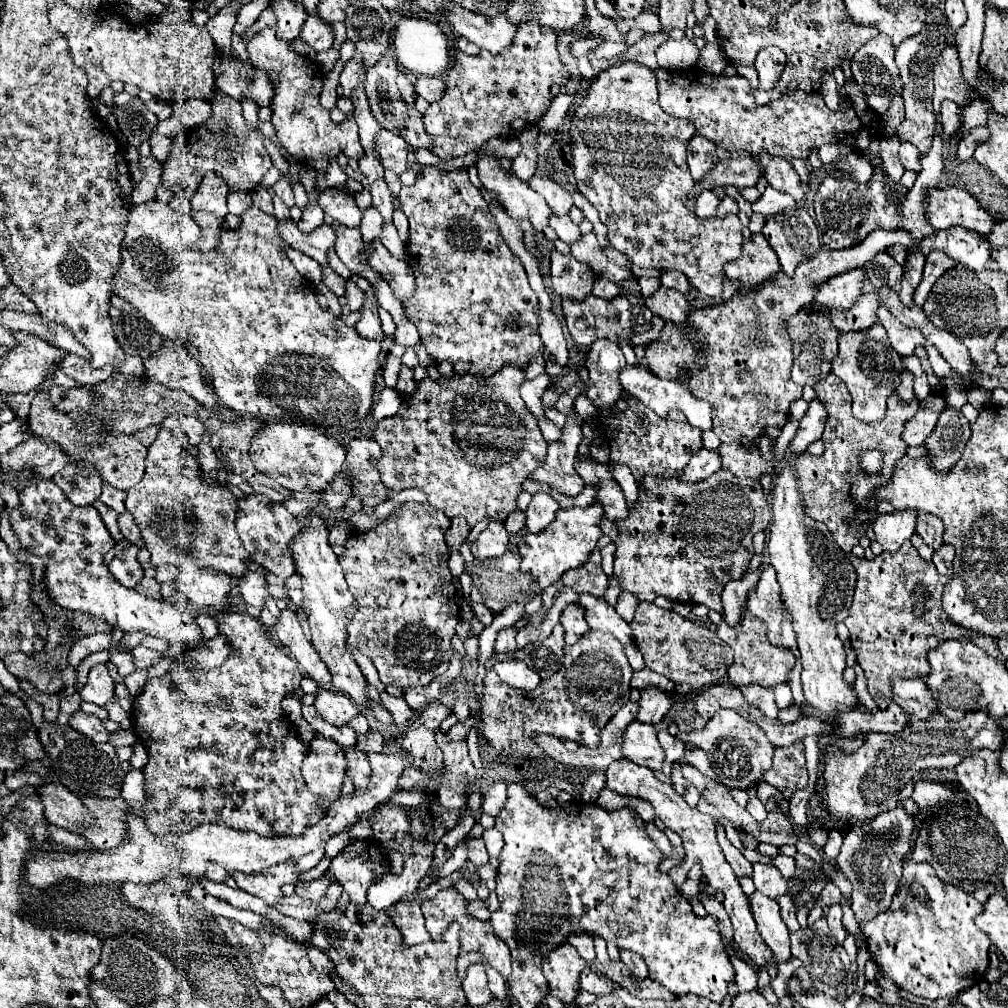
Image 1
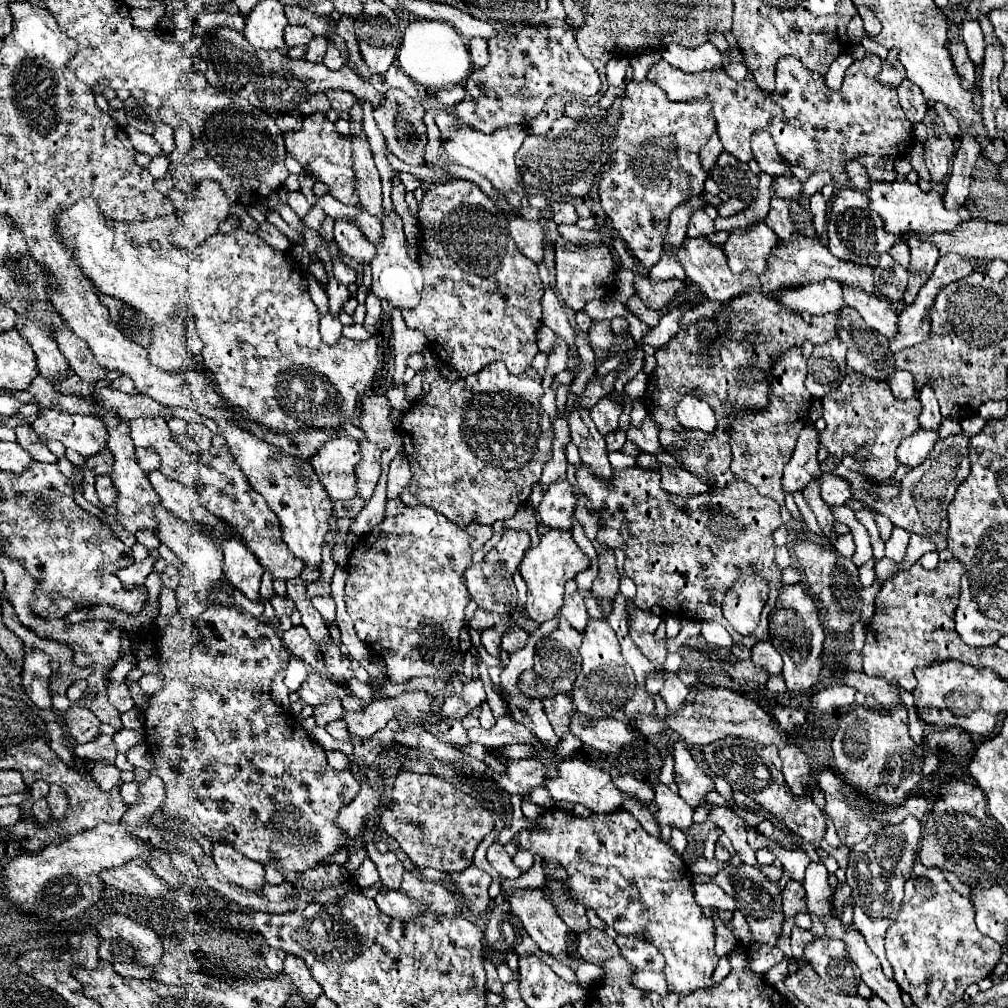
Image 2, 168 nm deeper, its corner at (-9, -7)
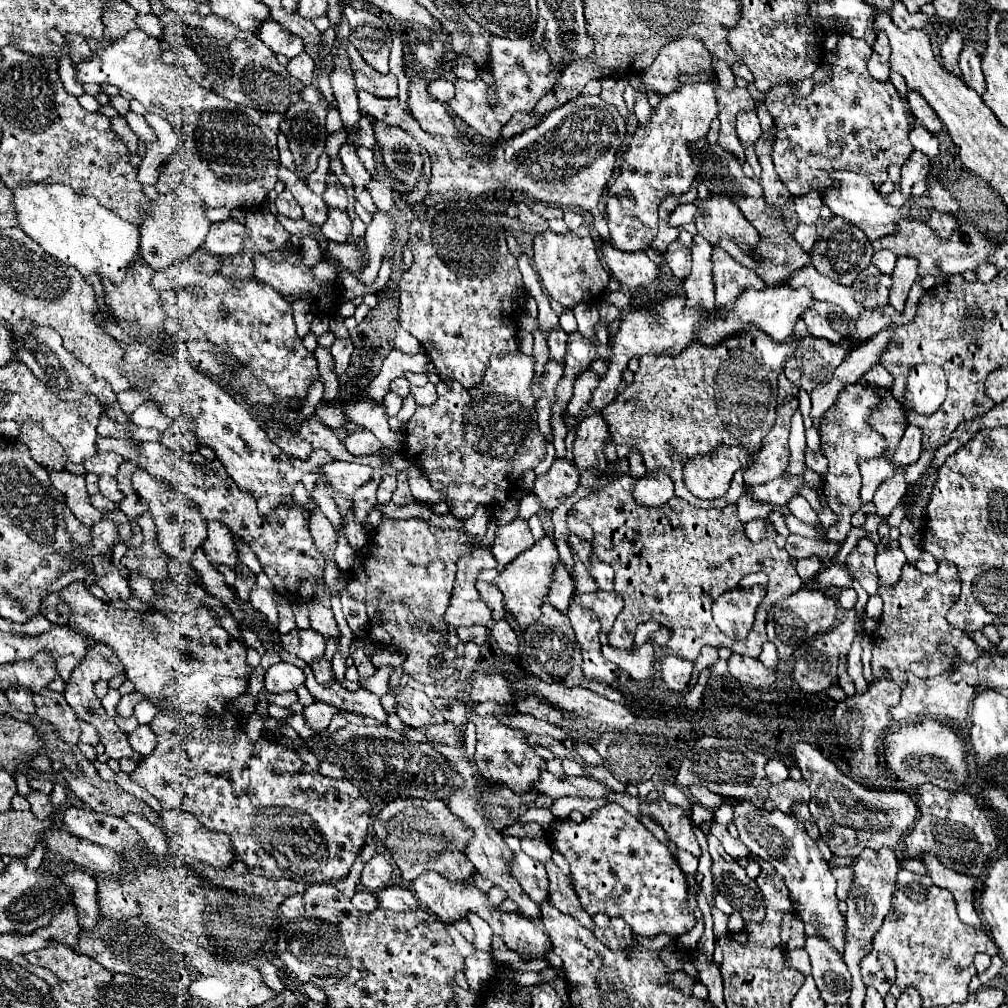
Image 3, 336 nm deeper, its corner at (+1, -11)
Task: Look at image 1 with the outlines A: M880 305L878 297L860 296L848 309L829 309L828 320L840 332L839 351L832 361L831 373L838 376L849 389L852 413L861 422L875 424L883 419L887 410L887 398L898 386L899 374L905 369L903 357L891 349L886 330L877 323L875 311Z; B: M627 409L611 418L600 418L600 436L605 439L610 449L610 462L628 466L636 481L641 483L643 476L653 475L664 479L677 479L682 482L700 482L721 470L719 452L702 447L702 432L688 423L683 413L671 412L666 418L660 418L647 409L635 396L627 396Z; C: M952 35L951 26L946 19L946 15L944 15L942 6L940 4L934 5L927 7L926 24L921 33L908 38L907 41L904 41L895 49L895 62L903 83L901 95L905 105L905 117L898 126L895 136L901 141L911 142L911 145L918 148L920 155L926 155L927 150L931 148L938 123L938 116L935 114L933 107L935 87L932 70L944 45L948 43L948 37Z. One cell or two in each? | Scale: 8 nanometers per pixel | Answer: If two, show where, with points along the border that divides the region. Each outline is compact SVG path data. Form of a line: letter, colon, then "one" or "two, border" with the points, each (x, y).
A: two, border (876, 323), (858, 331), (842, 331), (840, 333)
B: two, border (703, 447), (694, 452), (686, 464), (673, 474), (671, 478)
C: one

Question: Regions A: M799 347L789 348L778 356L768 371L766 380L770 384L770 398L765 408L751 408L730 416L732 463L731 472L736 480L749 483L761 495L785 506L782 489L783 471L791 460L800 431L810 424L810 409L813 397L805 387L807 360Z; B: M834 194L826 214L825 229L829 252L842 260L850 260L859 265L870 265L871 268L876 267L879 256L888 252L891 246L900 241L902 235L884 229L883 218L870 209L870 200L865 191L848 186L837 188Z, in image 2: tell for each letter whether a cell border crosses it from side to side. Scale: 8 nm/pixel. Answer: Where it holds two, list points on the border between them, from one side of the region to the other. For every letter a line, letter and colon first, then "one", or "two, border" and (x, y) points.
A: one
B: one

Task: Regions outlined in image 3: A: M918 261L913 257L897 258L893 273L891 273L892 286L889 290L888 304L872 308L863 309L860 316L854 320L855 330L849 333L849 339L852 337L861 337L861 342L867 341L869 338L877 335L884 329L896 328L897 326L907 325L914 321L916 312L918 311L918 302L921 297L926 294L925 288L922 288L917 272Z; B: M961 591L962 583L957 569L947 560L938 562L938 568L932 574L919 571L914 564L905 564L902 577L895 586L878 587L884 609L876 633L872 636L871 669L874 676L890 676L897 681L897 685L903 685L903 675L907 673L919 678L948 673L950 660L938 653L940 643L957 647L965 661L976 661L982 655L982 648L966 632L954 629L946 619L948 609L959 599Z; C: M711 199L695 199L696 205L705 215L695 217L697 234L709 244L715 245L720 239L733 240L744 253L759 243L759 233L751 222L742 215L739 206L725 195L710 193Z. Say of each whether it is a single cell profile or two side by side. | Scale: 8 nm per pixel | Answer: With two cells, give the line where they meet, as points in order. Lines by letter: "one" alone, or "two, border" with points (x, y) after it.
A: two, border (918, 278), (911, 285), (907, 293), (905, 306), (902, 311), (895, 310), (888, 304)
B: one
C: one

